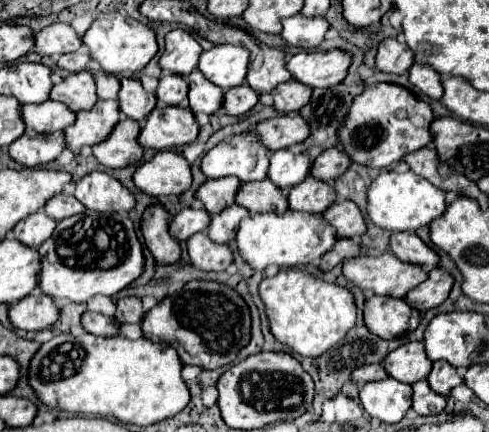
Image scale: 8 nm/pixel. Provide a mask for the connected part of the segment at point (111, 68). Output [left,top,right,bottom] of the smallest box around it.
[82,13,158,75]

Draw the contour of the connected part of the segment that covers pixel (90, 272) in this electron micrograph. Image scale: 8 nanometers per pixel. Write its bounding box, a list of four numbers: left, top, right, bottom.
[38,213,144,303]

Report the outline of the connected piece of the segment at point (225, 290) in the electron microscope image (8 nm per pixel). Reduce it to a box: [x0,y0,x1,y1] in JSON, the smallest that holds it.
[142,281,250,369]

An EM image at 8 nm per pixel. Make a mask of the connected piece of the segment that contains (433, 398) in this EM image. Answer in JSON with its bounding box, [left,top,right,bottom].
[412,379,446,415]

